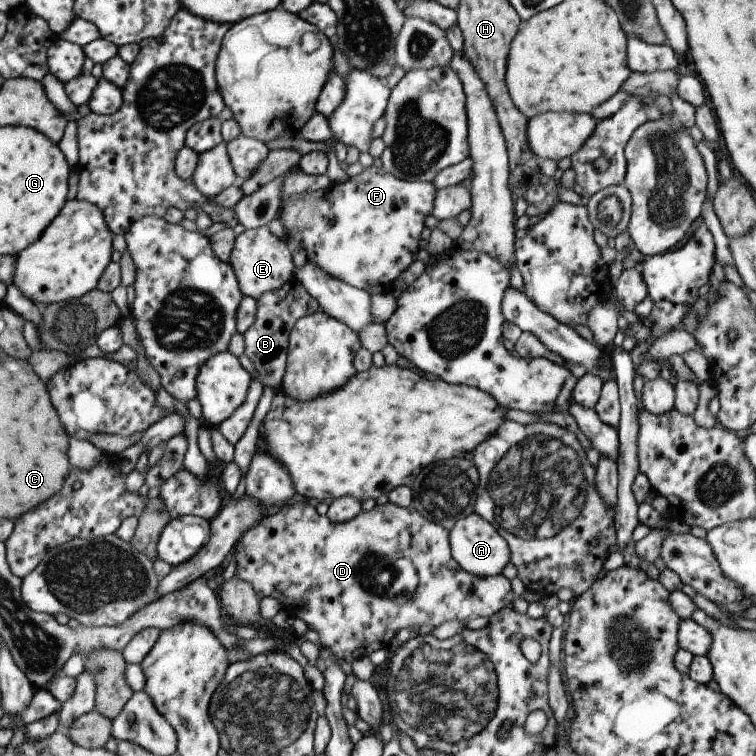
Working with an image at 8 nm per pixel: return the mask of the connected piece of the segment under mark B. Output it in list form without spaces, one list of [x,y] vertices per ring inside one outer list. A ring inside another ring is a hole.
[[[293,276],[280,289],[263,293],[256,298],[257,308],[254,321],[242,334],[244,354],[253,363],[254,374],[263,387],[274,390],[280,385],[286,364],[288,334],[296,320],[319,310],[317,301],[309,296],[305,287]]]

